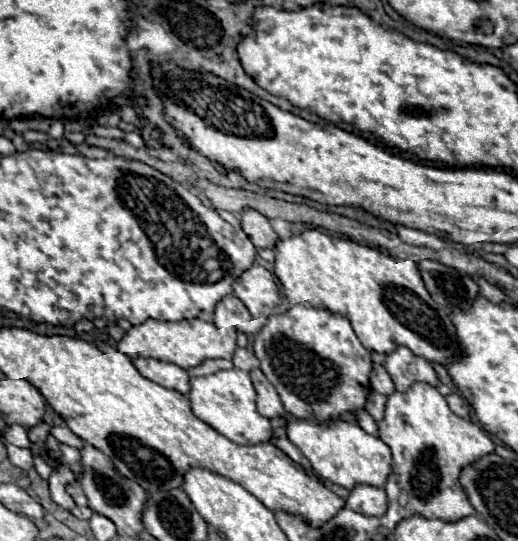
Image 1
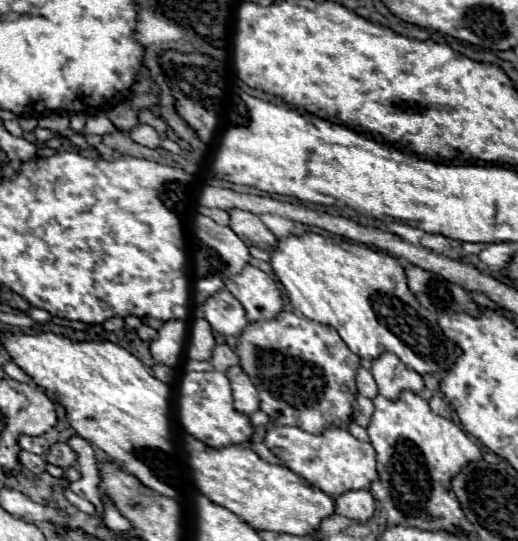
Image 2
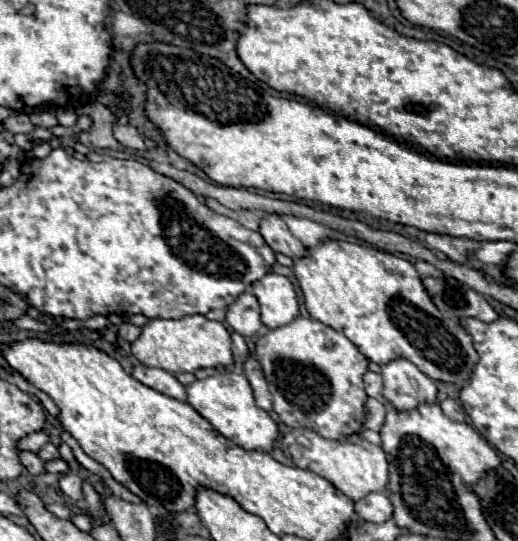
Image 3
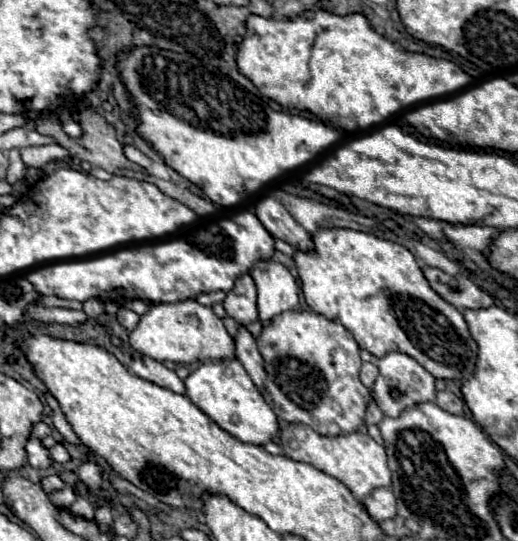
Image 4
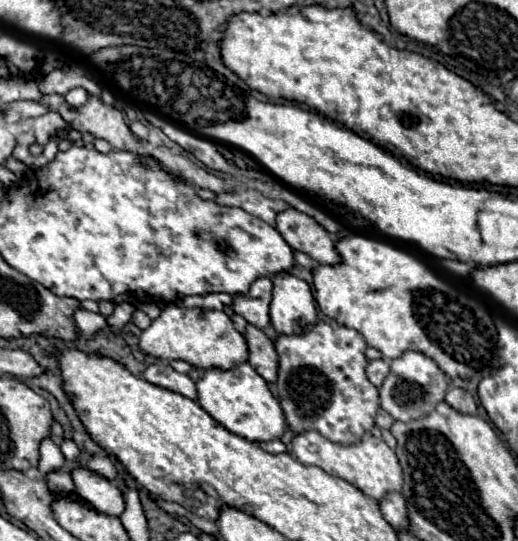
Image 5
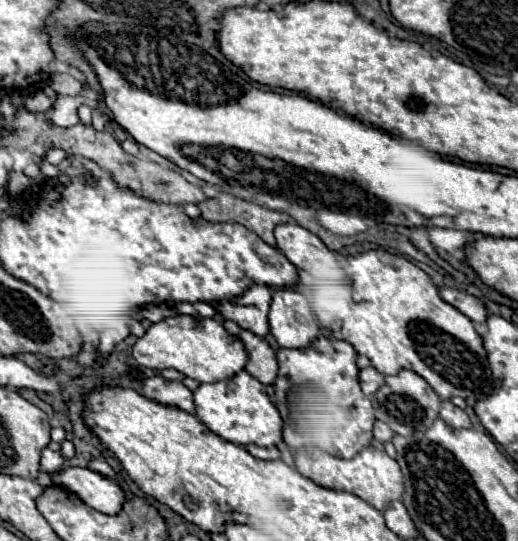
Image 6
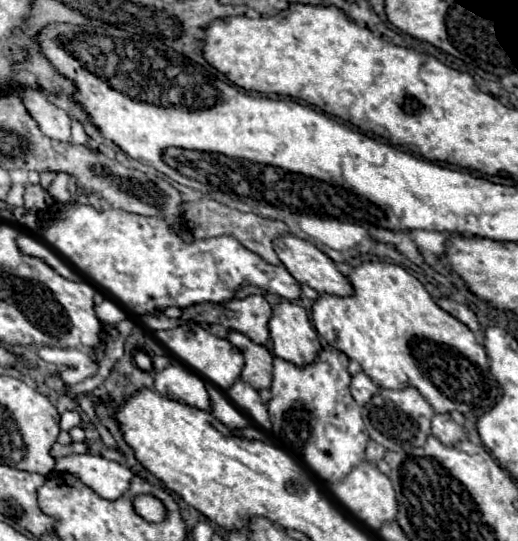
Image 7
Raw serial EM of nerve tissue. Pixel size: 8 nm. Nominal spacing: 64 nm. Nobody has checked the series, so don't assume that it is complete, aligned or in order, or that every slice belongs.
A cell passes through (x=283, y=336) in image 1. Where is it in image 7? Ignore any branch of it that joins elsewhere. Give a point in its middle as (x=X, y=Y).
(x=316, y=427)

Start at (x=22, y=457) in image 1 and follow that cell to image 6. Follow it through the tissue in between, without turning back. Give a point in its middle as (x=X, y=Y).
(x=51, y=462)

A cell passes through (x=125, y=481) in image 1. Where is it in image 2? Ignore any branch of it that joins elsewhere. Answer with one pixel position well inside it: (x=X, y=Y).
(x=157, y=516)

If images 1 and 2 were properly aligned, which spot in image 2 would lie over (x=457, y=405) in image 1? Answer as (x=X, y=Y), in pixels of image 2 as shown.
(x=438, y=407)

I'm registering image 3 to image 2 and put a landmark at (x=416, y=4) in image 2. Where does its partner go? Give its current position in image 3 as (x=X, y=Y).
(x=425, y=5)

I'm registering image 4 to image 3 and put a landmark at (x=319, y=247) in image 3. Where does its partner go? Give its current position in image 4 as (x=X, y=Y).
(x=312, y=229)

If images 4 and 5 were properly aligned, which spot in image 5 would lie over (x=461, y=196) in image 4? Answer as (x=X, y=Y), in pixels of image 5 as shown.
(x=453, y=233)

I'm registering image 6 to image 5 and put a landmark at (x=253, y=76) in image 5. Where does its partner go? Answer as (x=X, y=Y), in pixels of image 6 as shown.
(x=257, y=68)

